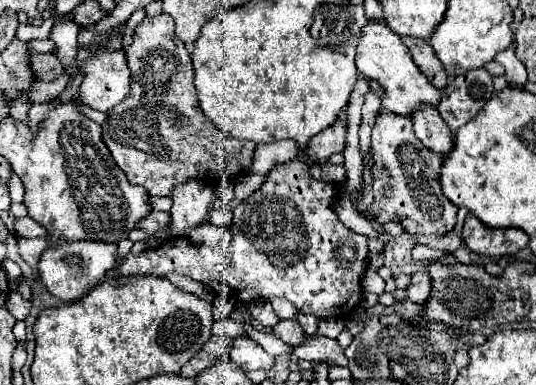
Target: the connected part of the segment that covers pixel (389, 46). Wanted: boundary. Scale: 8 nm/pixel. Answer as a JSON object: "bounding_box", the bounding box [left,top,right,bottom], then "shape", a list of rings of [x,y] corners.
{"bounding_box":[355,22,441,118],"shape":[[[369,22],[363,28],[355,64],[363,76],[367,76],[369,80],[375,80],[375,82],[379,82],[379,86],[383,86],[383,90],[385,90],[385,96],[381,98],[383,110],[391,110],[395,114],[411,118],[413,112],[421,110],[425,104],[439,106],[441,92],[421,74],[421,70],[411,60],[407,46],[401,42],[401,38],[397,34],[393,34],[389,30],[389,26],[385,26],[385,22]]]}

